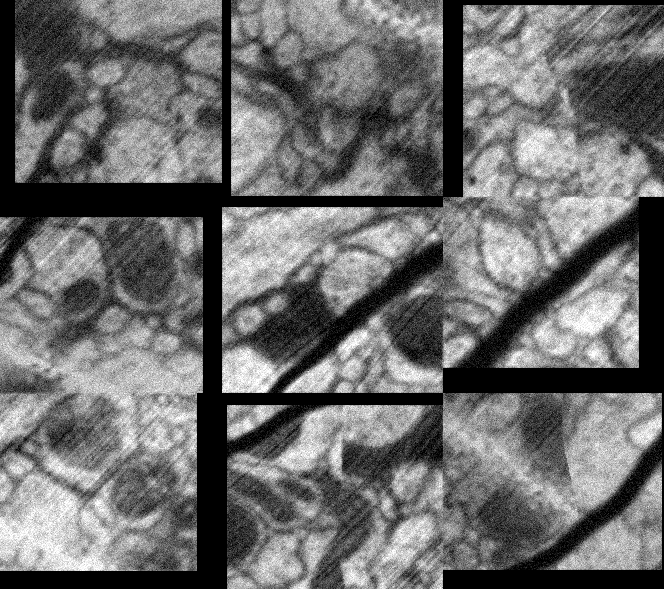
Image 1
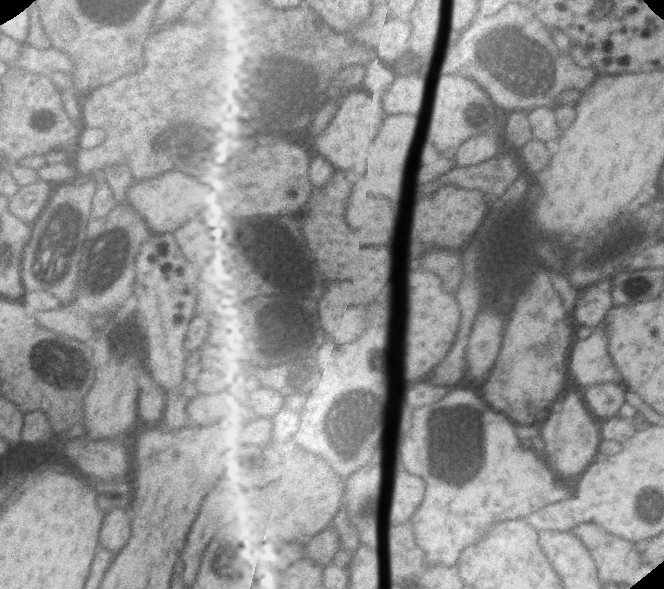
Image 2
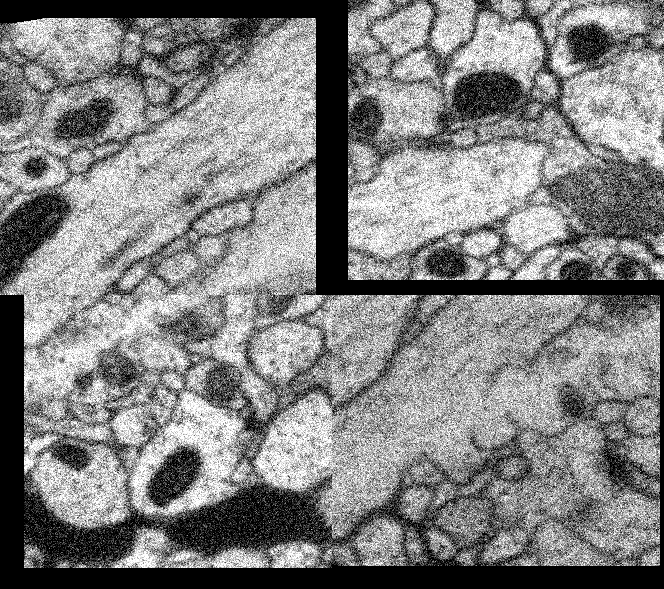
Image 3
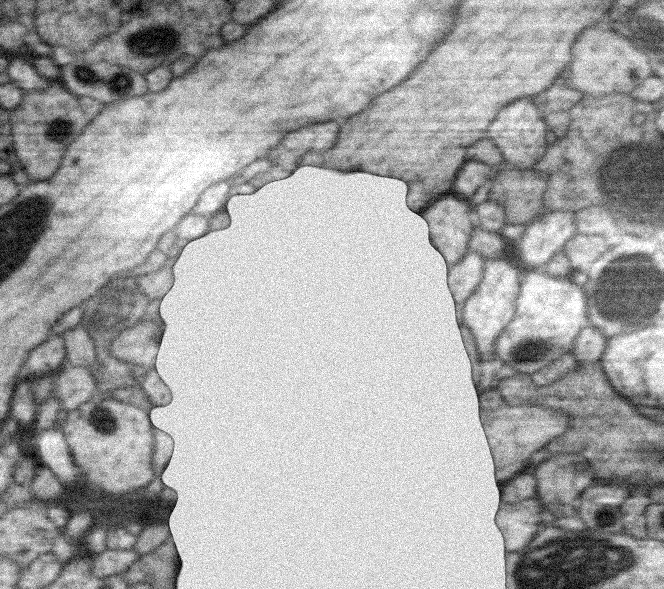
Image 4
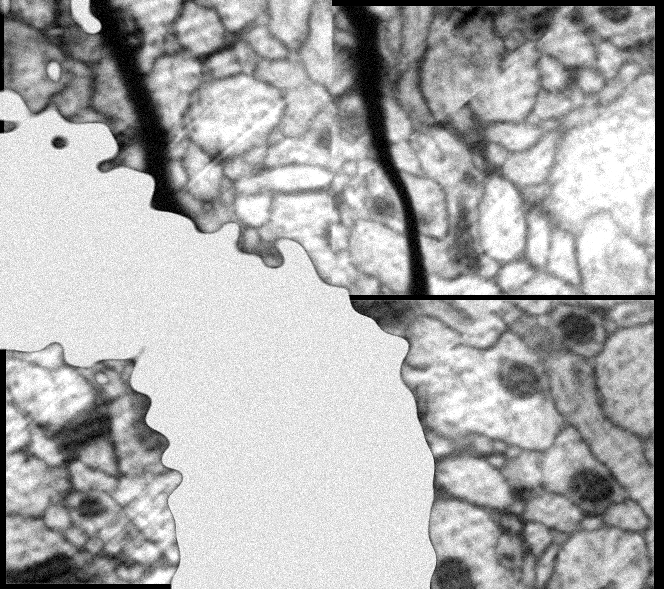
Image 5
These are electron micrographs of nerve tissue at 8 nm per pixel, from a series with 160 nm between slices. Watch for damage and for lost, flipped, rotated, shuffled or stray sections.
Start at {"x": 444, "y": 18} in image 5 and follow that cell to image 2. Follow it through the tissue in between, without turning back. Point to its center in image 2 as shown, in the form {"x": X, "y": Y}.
{"x": 200, "y": 112}

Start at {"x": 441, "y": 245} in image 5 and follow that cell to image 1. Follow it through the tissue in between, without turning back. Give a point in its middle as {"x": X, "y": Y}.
{"x": 600, "y": 439}

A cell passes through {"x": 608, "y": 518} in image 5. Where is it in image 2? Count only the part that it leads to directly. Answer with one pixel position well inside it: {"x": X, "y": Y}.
{"x": 595, "y": 303}

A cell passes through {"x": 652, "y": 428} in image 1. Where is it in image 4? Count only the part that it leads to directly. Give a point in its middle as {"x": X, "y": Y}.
{"x": 462, "y": 281}

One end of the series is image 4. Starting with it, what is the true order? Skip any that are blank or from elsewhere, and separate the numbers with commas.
4, 3, 1, 2, 5

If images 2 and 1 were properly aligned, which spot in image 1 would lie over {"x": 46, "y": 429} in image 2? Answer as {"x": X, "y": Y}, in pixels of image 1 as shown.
{"x": 303, "y": 48}

